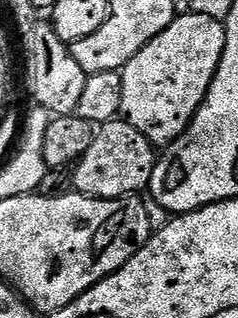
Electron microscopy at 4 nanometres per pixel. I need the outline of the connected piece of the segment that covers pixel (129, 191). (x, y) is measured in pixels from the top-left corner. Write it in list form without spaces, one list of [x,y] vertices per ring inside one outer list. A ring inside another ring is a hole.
[[[116,117],[111,122],[102,124],[96,130],[93,137],[93,145],[85,149],[85,153],[79,158],[73,167],[73,187],[80,195],[88,195],[94,199],[126,199],[138,196],[138,191],[146,192],[151,185],[153,169],[157,158],[157,148],[133,125],[129,125],[126,119]]]

